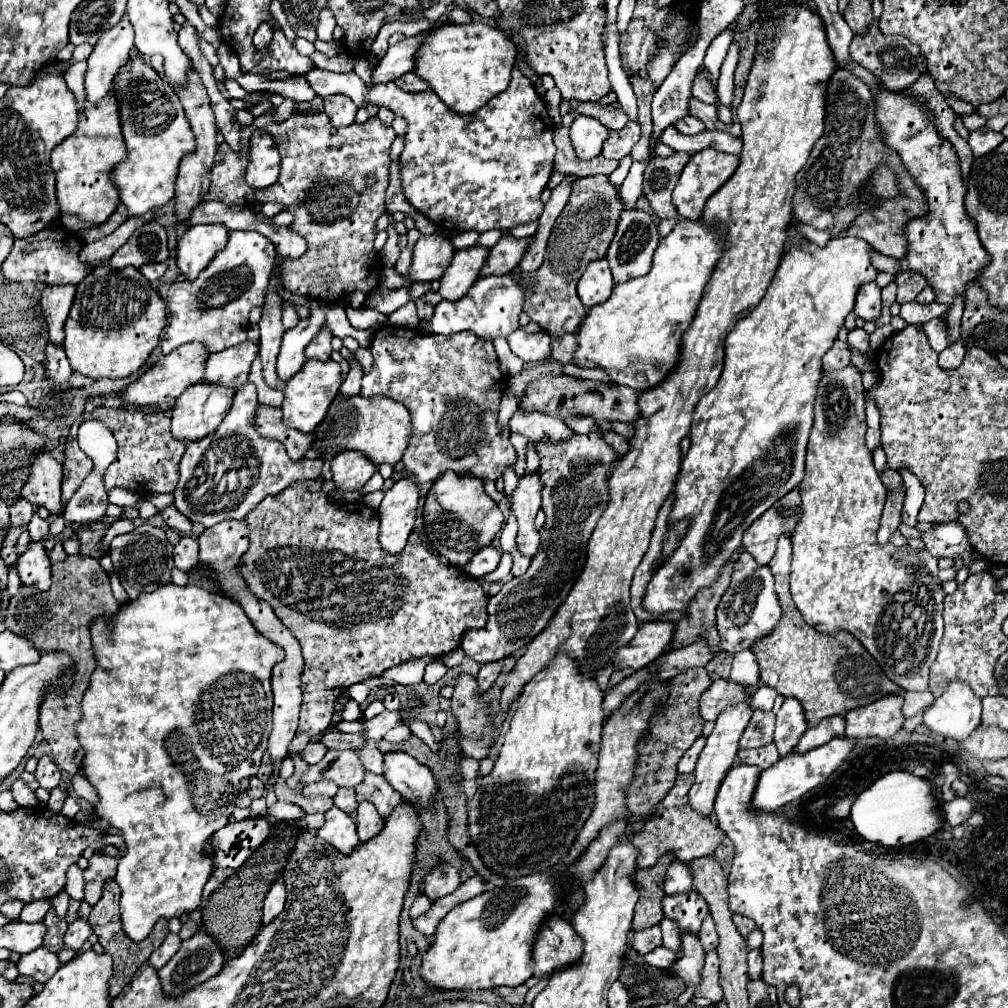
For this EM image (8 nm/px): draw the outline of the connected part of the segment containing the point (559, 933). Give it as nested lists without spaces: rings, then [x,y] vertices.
[[[553,915],[539,931],[537,943],[533,947],[535,973],[533,977],[541,979],[543,975],[551,975],[561,967],[569,967],[579,961],[583,953],[583,941],[565,919]]]

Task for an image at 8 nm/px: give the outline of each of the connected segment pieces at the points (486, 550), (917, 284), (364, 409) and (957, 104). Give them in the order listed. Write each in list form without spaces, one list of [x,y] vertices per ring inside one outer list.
[[[483,547],[479,553],[475,553],[475,557],[469,561],[465,573],[469,573],[471,577],[481,577],[485,573],[495,571],[495,567],[499,565],[499,553],[493,547]]]
[[[899,271],[895,275],[895,283],[897,283],[897,301],[899,303],[907,303],[913,301],[923,287],[927,287],[927,281],[923,275],[915,273],[915,271]]]
[[[337,393],[325,419],[319,423],[313,435],[315,435],[313,449],[321,455],[323,461],[331,461],[343,451],[361,451],[375,465],[381,463],[395,465],[401,459],[403,449],[407,447],[407,441],[411,437],[411,421],[407,409],[389,397],[381,395],[347,397],[343,393]]]
[[[947,97],[947,101],[949,101],[949,107],[957,113],[957,115],[971,115],[975,109],[973,109],[973,105],[971,103],[967,103],[967,101],[961,101],[961,99],[955,99],[955,97]]]

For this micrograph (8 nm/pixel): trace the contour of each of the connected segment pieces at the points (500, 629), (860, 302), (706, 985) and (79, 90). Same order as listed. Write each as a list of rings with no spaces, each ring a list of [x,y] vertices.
[[[599,433],[575,435],[571,441],[535,445],[535,449],[541,457],[539,471],[543,477],[543,511],[547,515],[547,521],[539,531],[541,547],[531,559],[531,567],[525,575],[503,583],[503,589],[489,597],[487,625],[463,633],[461,647],[465,655],[473,657],[481,665],[517,655],[531,637],[543,631],[551,613],[555,613],[563,597],[567,597],[579,569],[583,567],[587,537],[607,503],[607,473],[611,471],[611,461],[619,457]]]
[[[865,283],[857,291],[857,317],[865,321],[873,321],[881,313],[881,289],[875,283]]]
[[[709,951],[705,955],[705,967],[703,967],[703,981],[699,985],[699,989],[695,991],[697,997],[707,997],[711,1001],[721,999],[723,991],[719,987],[719,961],[717,961],[717,953]]]
[[[73,61],[69,65],[69,69],[65,71],[65,83],[69,89],[73,89],[75,97],[77,97],[77,106],[79,116],[83,113],[83,107],[85,103],[85,93],[83,93],[83,73],[87,69],[87,63],[85,61]]]

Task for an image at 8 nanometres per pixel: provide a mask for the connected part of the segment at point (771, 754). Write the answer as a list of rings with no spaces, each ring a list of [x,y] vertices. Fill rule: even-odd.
[[[767,745],[763,749],[751,749],[751,751],[739,751],[739,761],[747,765],[757,765],[759,769],[767,769],[767,765],[773,765],[779,759],[779,753],[775,745]]]

